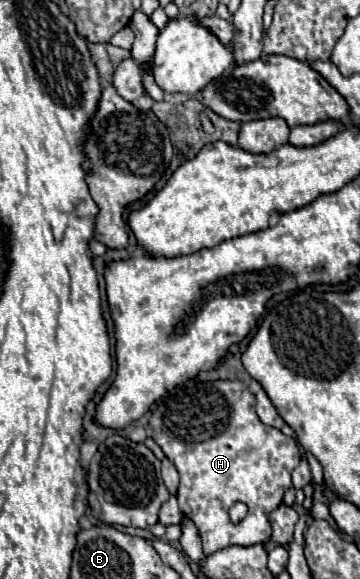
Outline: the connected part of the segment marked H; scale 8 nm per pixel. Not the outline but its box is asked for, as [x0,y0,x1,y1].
[149,380,301,554]

